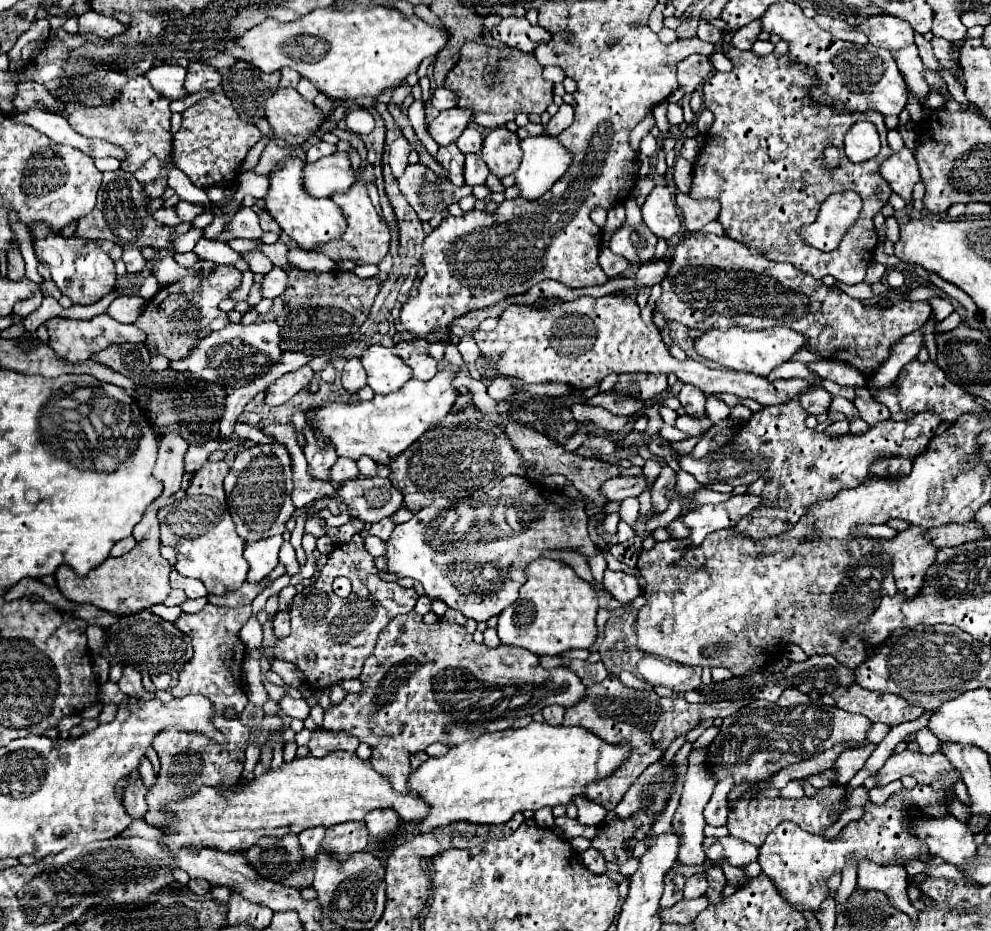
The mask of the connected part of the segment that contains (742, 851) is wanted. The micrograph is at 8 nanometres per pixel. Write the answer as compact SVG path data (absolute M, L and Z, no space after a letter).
M725 836L725 838L705 838L703 848L707 852L707 858L713 862L725 860L731 866L745 866L749 862L755 862L759 858L759 848L745 842L737 840L735 836Z

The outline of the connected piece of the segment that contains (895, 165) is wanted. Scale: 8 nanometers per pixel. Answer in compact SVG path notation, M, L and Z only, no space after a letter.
M905 146L903 150L891 154L879 166L879 172L885 176L885 180L889 182L891 190L895 194L899 194L909 204L913 186L921 180L919 178L919 170L917 170L917 160L915 160L913 152Z

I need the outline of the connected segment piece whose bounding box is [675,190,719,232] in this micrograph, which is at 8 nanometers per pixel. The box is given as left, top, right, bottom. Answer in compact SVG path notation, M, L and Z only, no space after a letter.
M677 190L675 202L683 214L683 222L689 232L699 230L701 226L705 226L711 220L717 220L717 216L719 216L717 200L695 200L689 194Z

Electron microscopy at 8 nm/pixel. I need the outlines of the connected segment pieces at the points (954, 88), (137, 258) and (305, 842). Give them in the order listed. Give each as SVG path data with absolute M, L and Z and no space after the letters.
M941 68L941 77L948 86L951 98L962 105L962 109L967 112L972 112L972 104L965 96L965 89L957 82L951 71L946 68Z
M123 248L123 262L127 264L127 272L141 272L147 264L139 248Z
M315 826L315 828L311 828L311 830L303 830L301 834L299 834L299 844L301 844L301 848L303 848L303 854L305 854L305 858L307 856L315 856L317 852L319 852L319 846L321 846L321 842L323 842L323 838L325 838L325 828L323 826Z

